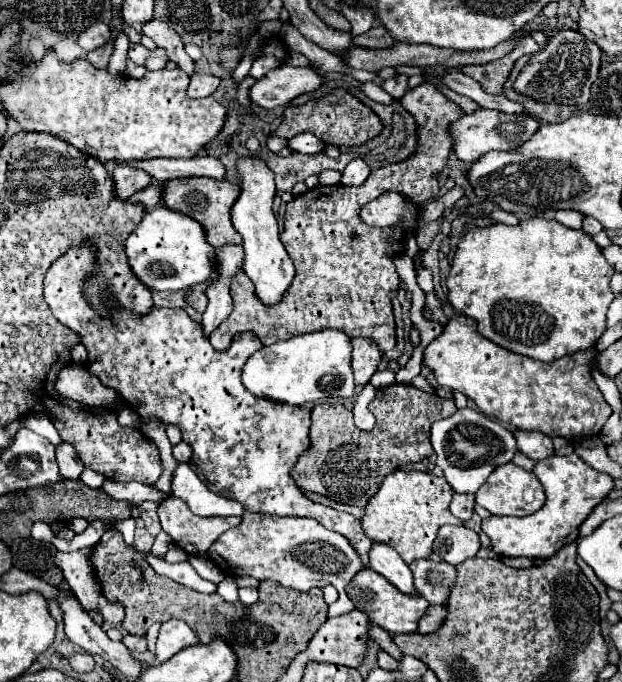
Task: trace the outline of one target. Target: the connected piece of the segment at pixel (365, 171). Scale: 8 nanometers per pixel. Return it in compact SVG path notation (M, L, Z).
M355 158L347 164L343 176L341 176L341 184L349 184L349 186L357 186L357 184L363 184L369 176L369 166L361 160L361 158Z

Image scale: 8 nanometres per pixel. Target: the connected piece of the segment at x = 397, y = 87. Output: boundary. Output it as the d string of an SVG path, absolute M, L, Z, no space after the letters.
M397 74L395 78L385 80L381 88L383 88L385 92L389 92L395 100L399 100L399 98L403 98L403 94L409 90L409 88L407 88L407 76L405 76L405 74Z

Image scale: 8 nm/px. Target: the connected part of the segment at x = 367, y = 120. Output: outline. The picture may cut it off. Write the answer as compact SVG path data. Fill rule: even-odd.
M335 88L317 100L305 102L303 106L287 106L283 112L283 122L271 134L291 140L297 134L311 132L325 144L359 146L359 144L365 144L367 140L373 140L381 130L383 130L383 124L381 124L379 116L367 104L357 100L347 90Z

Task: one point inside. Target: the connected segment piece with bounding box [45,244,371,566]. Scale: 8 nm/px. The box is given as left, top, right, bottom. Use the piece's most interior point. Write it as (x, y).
(245, 447)

